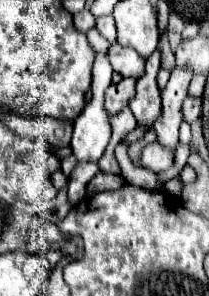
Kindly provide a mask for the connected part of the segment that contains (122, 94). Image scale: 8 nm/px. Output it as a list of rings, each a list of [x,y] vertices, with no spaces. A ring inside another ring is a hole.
[[[122,78],[118,84],[110,84],[104,94],[104,110],[108,114],[118,114],[134,96],[134,78]]]

